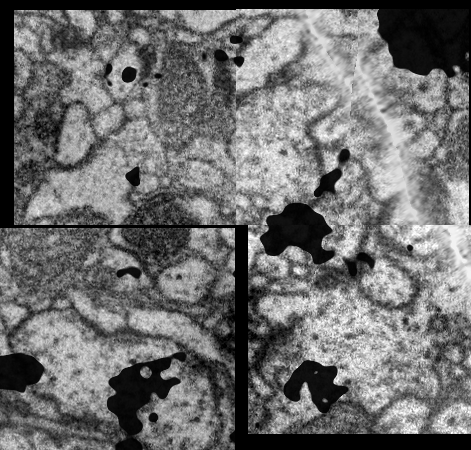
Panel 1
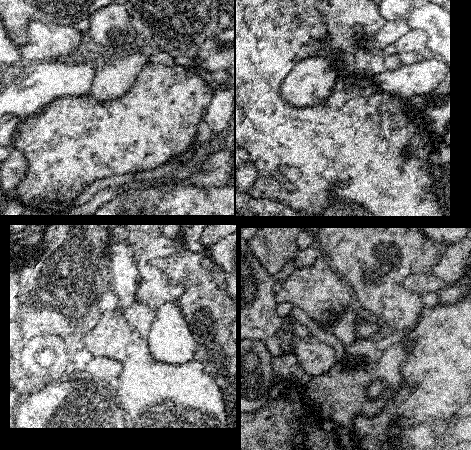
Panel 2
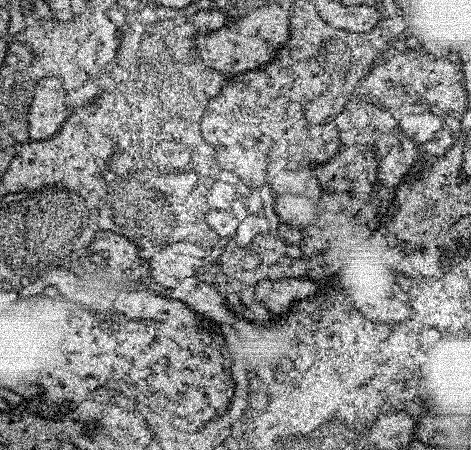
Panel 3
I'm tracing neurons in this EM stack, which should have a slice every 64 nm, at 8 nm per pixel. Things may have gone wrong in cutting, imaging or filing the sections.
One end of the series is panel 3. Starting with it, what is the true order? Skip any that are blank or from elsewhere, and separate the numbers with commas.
3, 1, 2

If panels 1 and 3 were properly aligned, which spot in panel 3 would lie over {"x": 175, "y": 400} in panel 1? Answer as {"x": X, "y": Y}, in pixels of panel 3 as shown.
{"x": 187, "y": 364}

